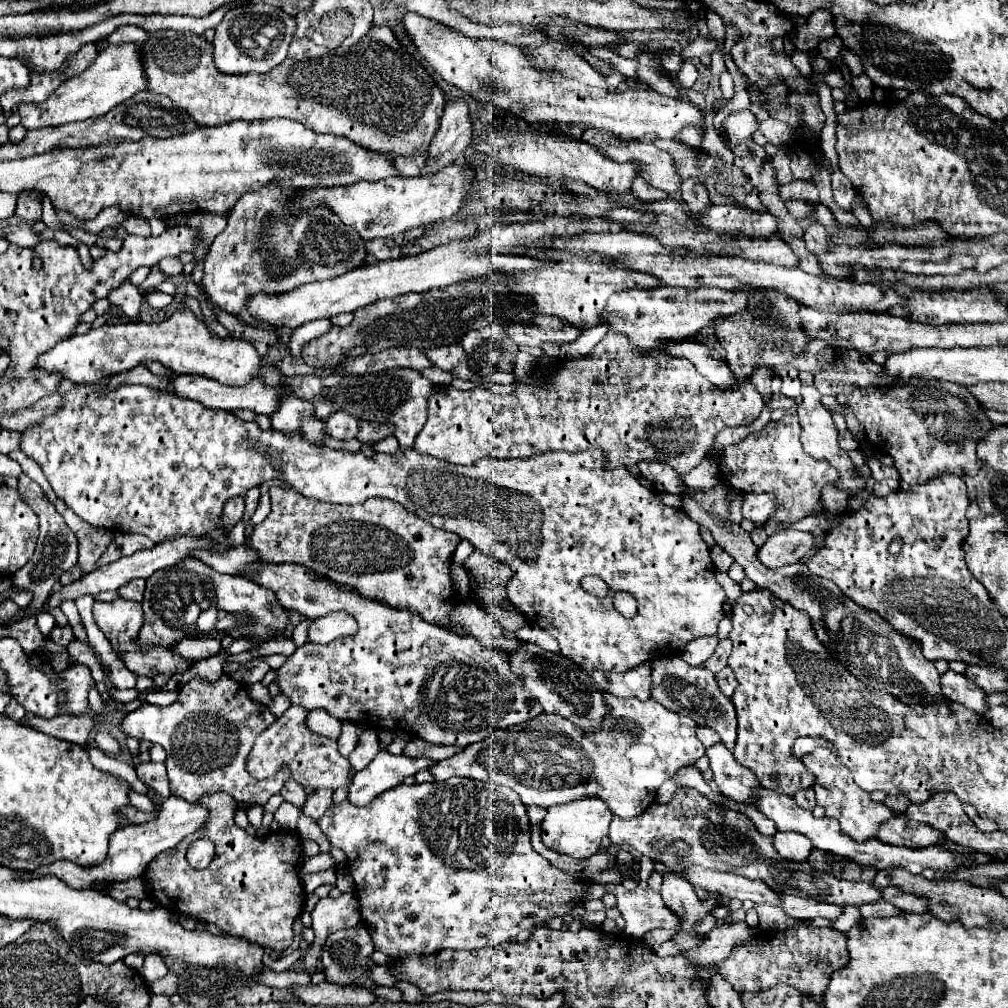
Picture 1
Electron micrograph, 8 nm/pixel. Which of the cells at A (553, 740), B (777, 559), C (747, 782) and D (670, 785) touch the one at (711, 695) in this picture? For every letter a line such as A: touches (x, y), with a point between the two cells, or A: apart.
A: touches (674, 711)
B: apart
C: touches (726, 746)
D: apart

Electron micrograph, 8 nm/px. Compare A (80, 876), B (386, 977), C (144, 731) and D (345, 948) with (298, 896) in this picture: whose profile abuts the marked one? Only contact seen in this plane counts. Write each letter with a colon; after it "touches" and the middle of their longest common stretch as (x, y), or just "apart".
A: touches (184, 839)
B: apart
C: touches (217, 792)
D: apart

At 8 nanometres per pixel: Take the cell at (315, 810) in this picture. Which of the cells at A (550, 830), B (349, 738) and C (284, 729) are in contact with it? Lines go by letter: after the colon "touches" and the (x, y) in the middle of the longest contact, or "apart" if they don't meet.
A: apart
B: apart
C: touches (325, 788)

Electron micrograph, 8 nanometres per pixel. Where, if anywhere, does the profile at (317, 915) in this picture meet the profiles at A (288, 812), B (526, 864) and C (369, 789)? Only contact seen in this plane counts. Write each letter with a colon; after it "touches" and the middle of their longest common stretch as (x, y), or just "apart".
A: apart
B: touches (358, 906)
C: apart

